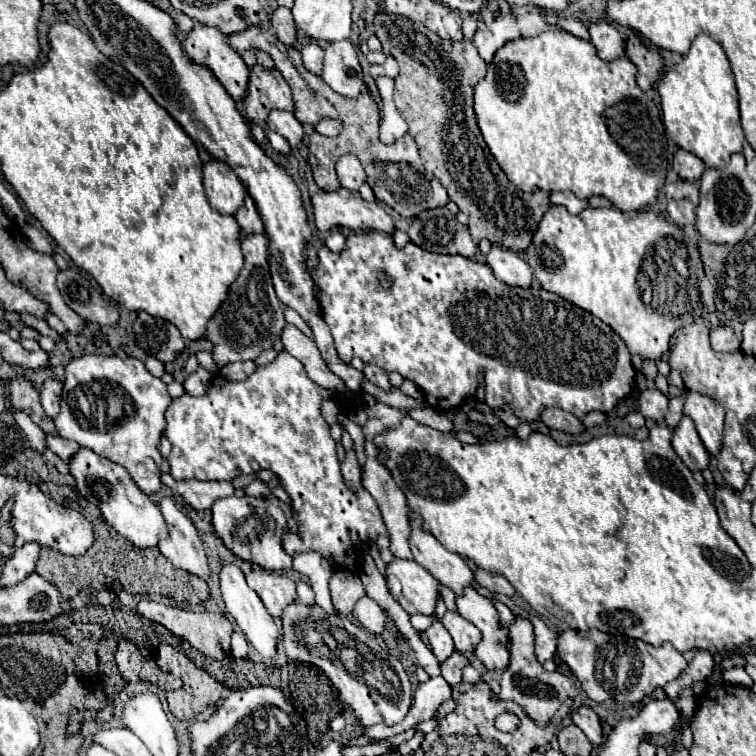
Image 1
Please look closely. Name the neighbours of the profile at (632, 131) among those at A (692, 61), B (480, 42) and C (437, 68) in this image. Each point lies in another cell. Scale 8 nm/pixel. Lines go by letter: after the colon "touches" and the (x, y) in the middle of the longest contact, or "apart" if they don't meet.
A: touches (663, 125)
B: touches (501, 47)
C: touches (489, 151)

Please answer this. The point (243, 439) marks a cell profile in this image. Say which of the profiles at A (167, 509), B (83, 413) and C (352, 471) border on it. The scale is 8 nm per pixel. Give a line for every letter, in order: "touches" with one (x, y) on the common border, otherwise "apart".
A: apart
B: touches (164, 415)
C: touches (344, 482)

